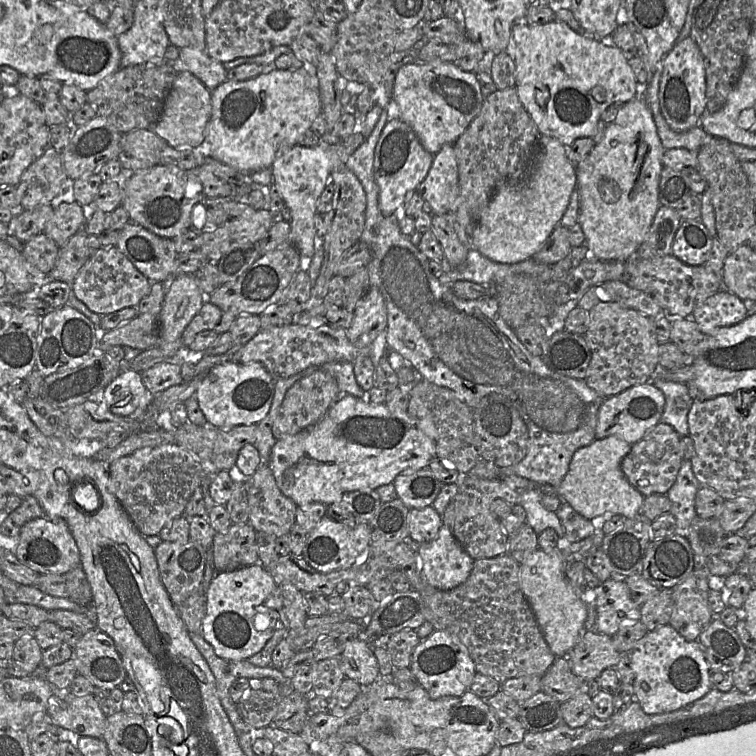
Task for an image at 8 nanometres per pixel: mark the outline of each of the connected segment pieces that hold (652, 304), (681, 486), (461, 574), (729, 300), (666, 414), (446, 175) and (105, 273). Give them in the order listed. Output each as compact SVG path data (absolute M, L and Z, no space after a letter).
M607 281L596 285L577 302L576 307L590 311L600 302L617 302L647 317L656 319L666 315L662 307L649 294L634 289L622 281Z
M683 459L675 483L665 494L671 502L670 513L676 519L676 532L685 532L697 517L695 498L700 487L693 473L691 460Z
M445 525L434 540L420 544L417 556L424 581L440 591L463 584L474 565L474 560L453 537L451 528Z
M721 289L714 295L695 305L693 319L704 335L713 335L722 328L728 328L747 317L747 303L738 296Z
M657 374L651 382L663 392L665 397L661 422L673 427L681 437L687 436L689 434L688 413L694 401L688 385L667 381Z
M445 144L434 155L428 174L416 191L431 214L450 213L459 196L458 163L454 144Z
M117 247L100 248L90 256L72 282L72 294L92 312L103 316L137 307L148 295L152 282Z

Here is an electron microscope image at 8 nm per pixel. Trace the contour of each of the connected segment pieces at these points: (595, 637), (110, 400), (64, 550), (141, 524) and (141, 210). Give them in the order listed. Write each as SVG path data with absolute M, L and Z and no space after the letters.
M596 630L583 631L578 642L567 654L572 671L583 681L597 679L606 668L615 669L620 656L612 636Z
M123 369L103 392L107 411L121 417L142 417L152 400L153 396L142 382L141 373L130 369Z
M35 518L23 525L15 550L18 560L40 574L63 575L81 565L80 552L68 525L62 519Z
M175 443L146 447L108 465L110 491L144 537L159 535L173 519L184 515L195 489L201 486L204 470L196 457Z
M157 164L136 171L123 184L122 206L130 221L136 223L157 236L173 239L190 228L194 207L203 200L198 183L188 182L187 171L170 164Z

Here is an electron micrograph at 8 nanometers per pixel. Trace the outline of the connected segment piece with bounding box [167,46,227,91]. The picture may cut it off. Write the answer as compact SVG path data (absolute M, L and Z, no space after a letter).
M194 47L180 48L180 56L174 61L167 61L178 73L190 72L195 75L210 90L215 90L227 80L227 70L223 63L212 58L207 50L199 50Z

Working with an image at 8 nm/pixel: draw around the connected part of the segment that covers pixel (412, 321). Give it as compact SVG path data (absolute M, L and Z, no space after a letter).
M381 109L372 133L349 156L346 166L359 179L366 194L365 225L360 241L372 252L372 259L366 267L370 286L377 287L385 301L389 351L399 353L422 379L451 390L472 409L490 394L503 395L514 401L528 429L525 457L519 463L503 468L480 459L471 473L482 479L517 475L531 481L534 487L519 495L519 505L526 512L526 524L537 535L553 529L563 543L591 537L596 533L591 520L582 517L566 502L556 513L548 511L541 503L538 486L557 490L574 453L596 440L598 412L605 398L591 389L585 380L559 374L542 357L532 355L500 317L495 297L475 300L456 297L452 285L439 281L429 269L429 259L401 233L396 213L390 216L381 213L373 165L377 142L388 121L387 110Z

